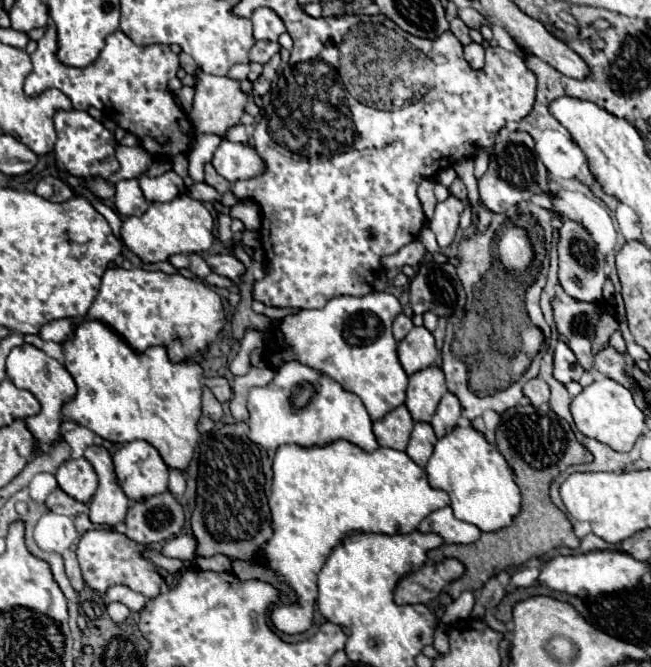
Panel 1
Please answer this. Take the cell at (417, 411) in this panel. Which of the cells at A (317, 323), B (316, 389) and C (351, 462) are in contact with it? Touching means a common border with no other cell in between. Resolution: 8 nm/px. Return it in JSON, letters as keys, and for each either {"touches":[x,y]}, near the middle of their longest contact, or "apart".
{"A":{"touches":[406,388]},"B":"apart","C":"apart"}

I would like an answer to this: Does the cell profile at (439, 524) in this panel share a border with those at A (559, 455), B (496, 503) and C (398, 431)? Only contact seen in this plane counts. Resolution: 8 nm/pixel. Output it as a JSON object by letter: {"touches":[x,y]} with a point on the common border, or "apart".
{"A":{"touches":[463,544]},"B":{"touches":[464,521]},"C":"apart"}

